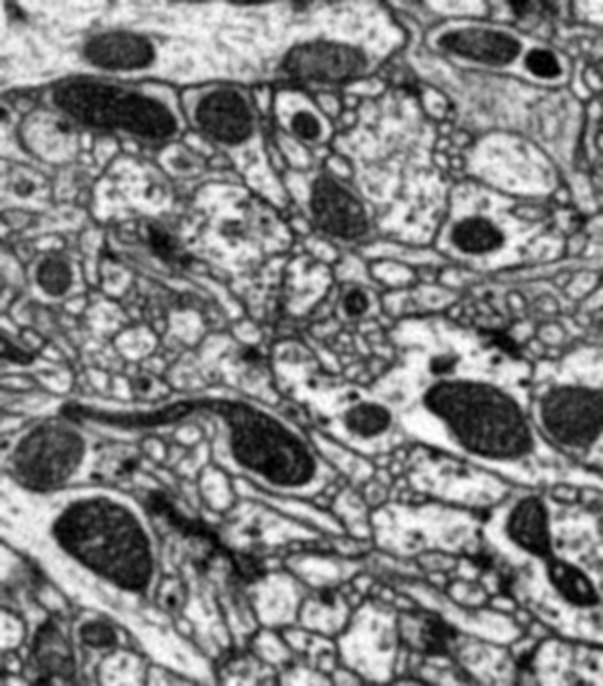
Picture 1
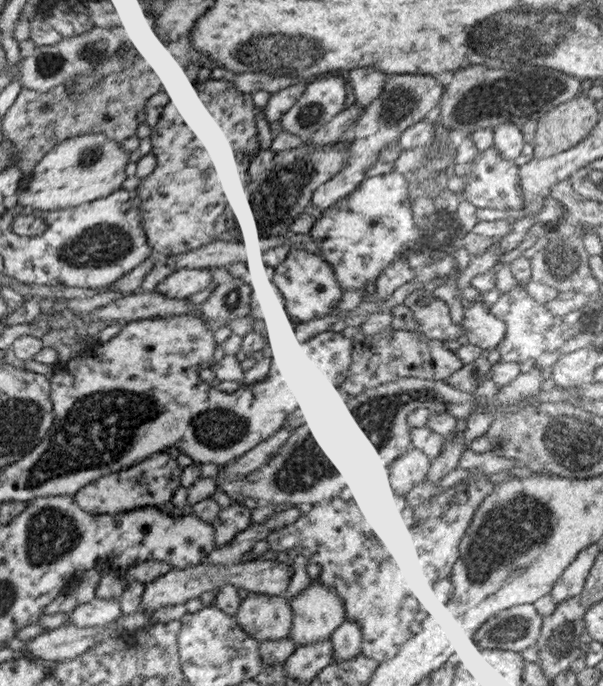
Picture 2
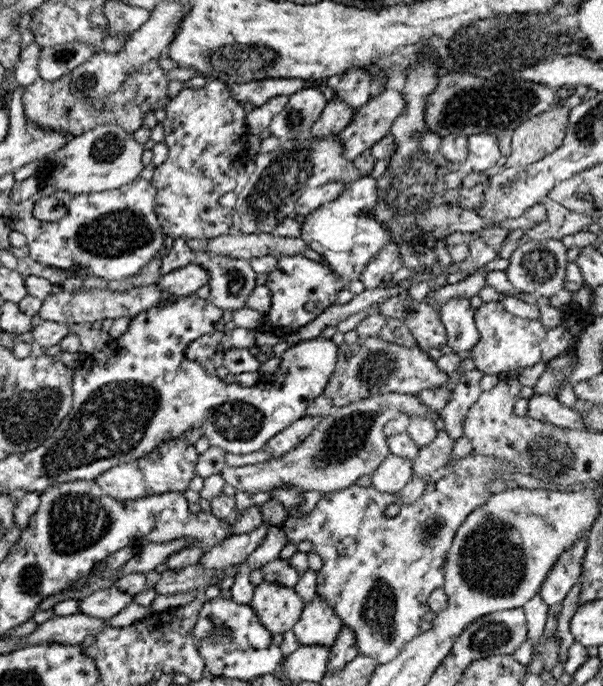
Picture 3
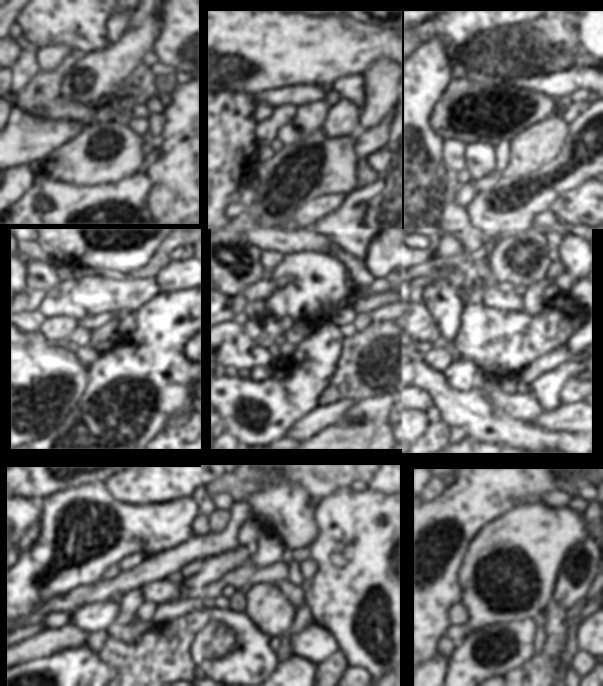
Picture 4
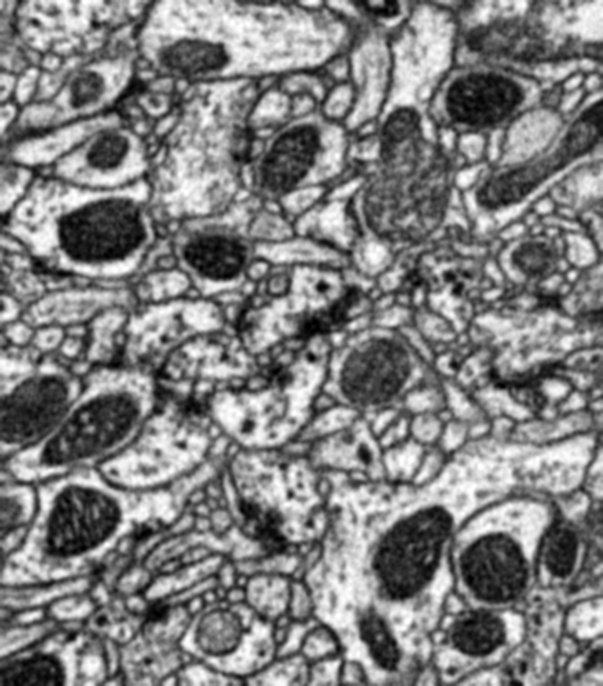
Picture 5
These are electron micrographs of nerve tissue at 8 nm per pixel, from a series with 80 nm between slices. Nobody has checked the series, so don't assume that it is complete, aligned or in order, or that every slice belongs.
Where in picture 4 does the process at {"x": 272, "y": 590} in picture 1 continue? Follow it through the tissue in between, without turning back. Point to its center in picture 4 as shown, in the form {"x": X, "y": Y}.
{"x": 314, "y": 643}

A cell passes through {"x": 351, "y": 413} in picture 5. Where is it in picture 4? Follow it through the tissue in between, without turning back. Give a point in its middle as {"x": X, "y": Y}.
{"x": 323, "y": 416}

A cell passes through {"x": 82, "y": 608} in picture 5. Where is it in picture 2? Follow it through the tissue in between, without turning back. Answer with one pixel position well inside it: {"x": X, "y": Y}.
{"x": 97, "y": 613}

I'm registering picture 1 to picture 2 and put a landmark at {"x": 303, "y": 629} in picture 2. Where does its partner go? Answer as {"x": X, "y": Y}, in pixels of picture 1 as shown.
{"x": 290, "y": 624}

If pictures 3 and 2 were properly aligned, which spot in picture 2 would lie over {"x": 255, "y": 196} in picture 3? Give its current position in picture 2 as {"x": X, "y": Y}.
{"x": 262, "y": 192}

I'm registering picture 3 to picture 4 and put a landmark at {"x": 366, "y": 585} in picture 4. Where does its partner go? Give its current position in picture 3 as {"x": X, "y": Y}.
{"x": 369, "y": 577}

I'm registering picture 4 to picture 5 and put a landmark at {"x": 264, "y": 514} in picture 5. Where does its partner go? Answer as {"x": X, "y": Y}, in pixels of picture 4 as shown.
{"x": 261, "y": 522}

